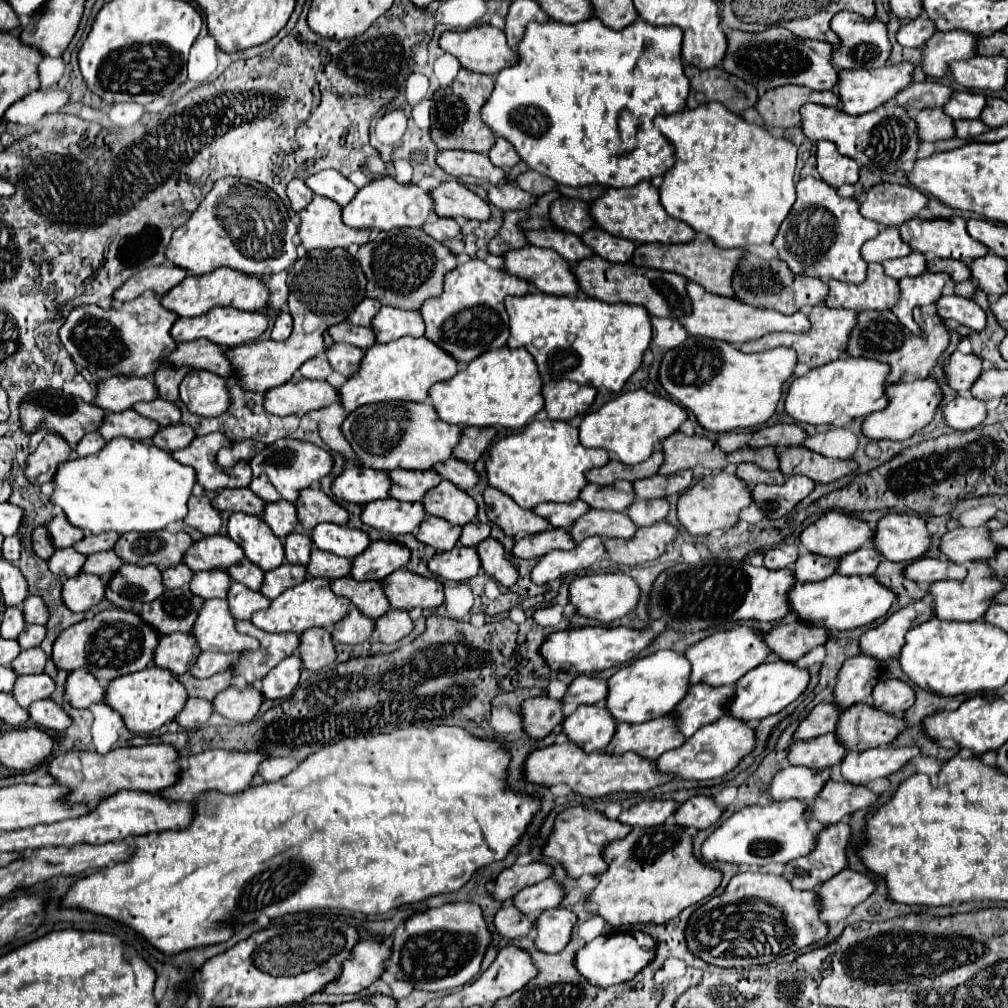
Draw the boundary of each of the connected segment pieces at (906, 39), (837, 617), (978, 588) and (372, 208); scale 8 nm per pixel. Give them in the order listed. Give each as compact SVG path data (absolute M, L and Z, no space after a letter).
M918 16L900 26L900 30L896 32L896 40L898 44L908 46L908 48L920 48L934 32L936 28L932 26L932 22L928 22L928 18L924 16Z
M832 574L820 582L794 584L790 596L790 606L798 614L800 620L826 626L828 630L850 630L858 626L872 624L874 620L886 616L892 602L896 600L896 592L884 584L880 584L872 576L842 576Z
M998 578L936 582L930 588L930 596L934 598L934 616L958 622L980 620L1004 586L1006 584Z
M384 176L382 180L376 180L376 182L370 182L366 184L364 188L360 188L356 192L356 196L352 198L352 202L348 206L342 208L342 220L348 228L356 228L356 230L392 230L392 228L420 228L426 218L432 214L432 198L428 198L428 190L422 190L414 184L398 184L394 178L390 176Z

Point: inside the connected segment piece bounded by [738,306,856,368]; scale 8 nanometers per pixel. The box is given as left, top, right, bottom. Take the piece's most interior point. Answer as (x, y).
(824, 342)

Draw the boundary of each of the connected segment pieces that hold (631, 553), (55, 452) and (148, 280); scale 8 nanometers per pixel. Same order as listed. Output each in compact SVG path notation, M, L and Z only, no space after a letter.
M662 520L662 522L656 522L654 526L638 528L636 534L628 540L610 538L604 542L604 546L612 562L618 562L624 566L638 566L660 558L666 546L676 538L676 534L678 530L670 526L666 520Z
M46 434L36 452L32 452L26 458L26 478L28 482L42 486L44 482L52 480L52 474L56 474L56 466L68 458L70 446L56 438L54 434Z
M148 266L136 272L132 278L128 278L112 296L118 302L128 302L132 298L138 298L142 292L152 290L158 296L164 296L168 290L172 290L176 284L180 284L186 278L186 274L176 266Z

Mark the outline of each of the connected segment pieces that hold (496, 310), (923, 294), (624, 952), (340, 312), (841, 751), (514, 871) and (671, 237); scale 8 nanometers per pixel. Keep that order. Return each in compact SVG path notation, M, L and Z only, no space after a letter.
M470 260L464 266L454 268L444 276L444 292L436 298L428 298L420 308L426 324L426 338L436 342L456 362L468 364L486 350L502 348L508 342L508 314L504 308L506 296L528 294L528 282L510 276L502 270L486 266L482 260Z
M928 272L914 278L898 280L900 300L892 308L892 314L904 326L908 326L908 330L912 330L914 334L920 334L920 328L912 318L912 310L922 304L934 304L944 294L944 288L948 286L948 282L950 280L946 274L928 274Z
M638 930L598 936L576 954L576 968L580 968L580 974L584 974L584 978L588 978L594 986L608 988L612 984L632 980L644 966L648 966L654 960L656 946L658 942L650 934Z
M310 250L306 258L292 266L288 274L288 288L288 312L294 320L294 330L288 340L274 344L264 344L264 340L258 340L224 350L242 390L266 392L274 386L286 384L306 360L324 352L326 346L322 332L332 324L344 322L348 314L362 302L366 278L360 270L360 264L348 256L346 250Z
M824 734L816 736L812 740L798 740L792 744L788 762L796 766L808 766L808 768L826 768L840 764L846 756L846 748L842 742L838 742L836 734Z
M532 862L526 866L514 864L500 872L500 876L496 878L496 888L494 888L492 896L500 902L506 902L506 900L514 898L522 888L538 884L550 876L552 876L550 864L544 864L544 862Z
M640 182L630 188L606 188L606 192L594 202L590 202L588 208L596 228L618 238L628 238L638 244L644 242L676 244L676 242L690 242L696 236L696 232L690 226L666 214L666 210L660 206L658 190L650 182Z

